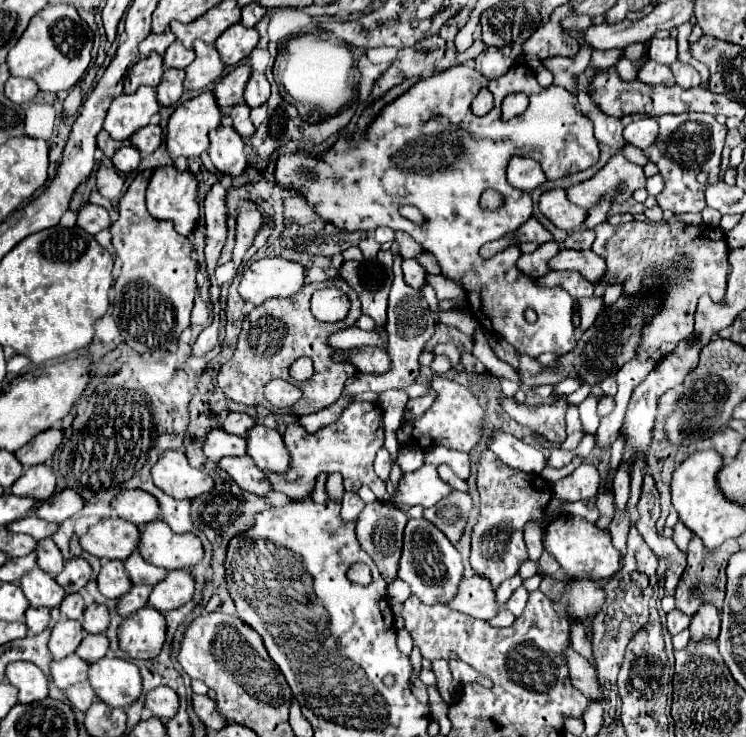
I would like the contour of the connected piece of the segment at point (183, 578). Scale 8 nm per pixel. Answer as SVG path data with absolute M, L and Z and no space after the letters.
M186 570L168 572L154 588L148 598L148 606L158 612L170 612L188 602L194 594L194 580Z

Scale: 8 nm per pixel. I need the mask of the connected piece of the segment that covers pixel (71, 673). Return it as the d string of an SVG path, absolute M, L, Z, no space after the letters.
M76 654L64 658L64 660L52 660L50 676L56 688L66 690L68 686L76 682L84 682L88 676L88 662L80 660Z

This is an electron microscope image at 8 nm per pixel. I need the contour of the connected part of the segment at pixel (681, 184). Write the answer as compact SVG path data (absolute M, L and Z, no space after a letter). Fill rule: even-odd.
M684 112L684 114L664 114L660 120L660 134L648 150L644 150L646 158L654 162L660 168L660 174L666 180L664 188L656 197L660 208L672 210L674 214L682 212L702 212L706 208L704 202L704 190L706 186L696 180L696 176L706 170L708 172L708 184L718 182L720 174L720 154L724 148L726 138L726 126L718 124L712 114L700 114L700 112Z

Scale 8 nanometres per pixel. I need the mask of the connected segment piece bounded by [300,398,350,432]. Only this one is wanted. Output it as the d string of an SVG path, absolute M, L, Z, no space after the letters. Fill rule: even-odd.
M340 398L336 404L316 412L316 414L310 414L310 416L302 416L300 418L300 424L304 426L306 432L318 432L320 428L328 426L330 422L334 422L336 416L340 416L340 412L350 404L350 398Z

